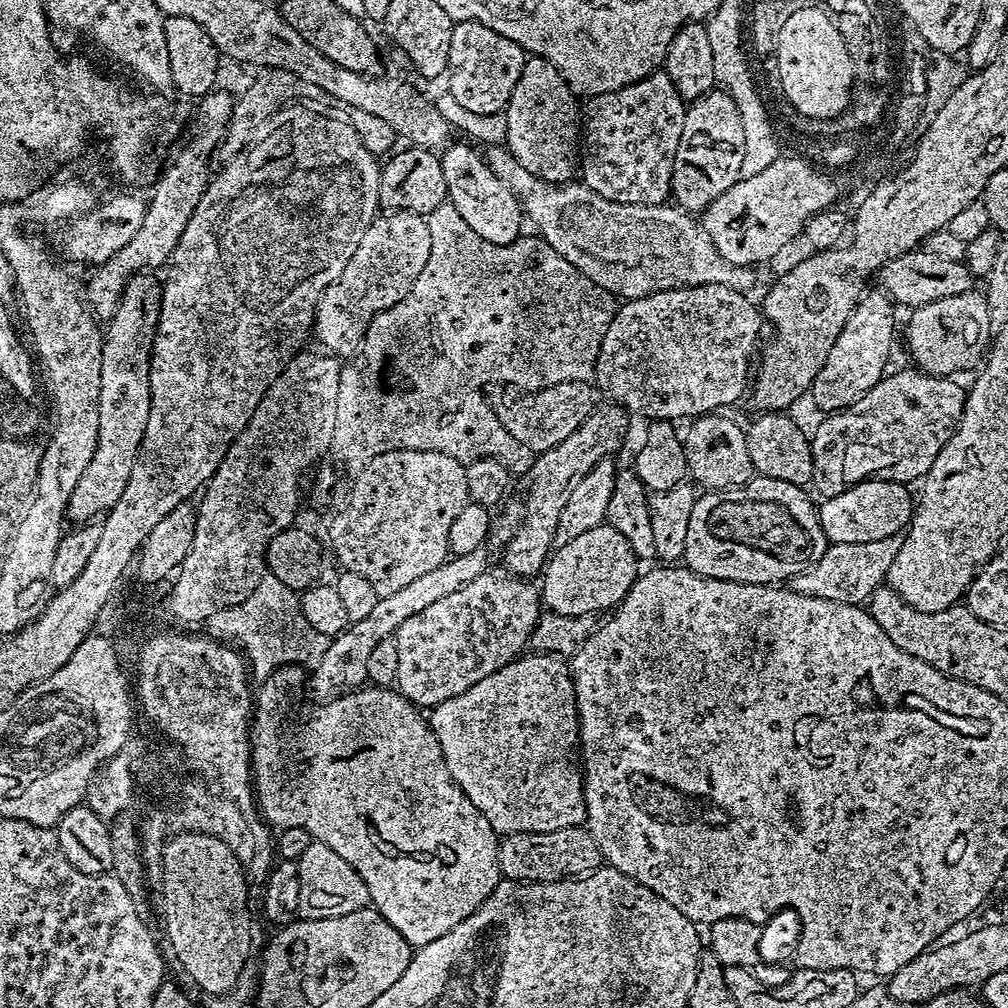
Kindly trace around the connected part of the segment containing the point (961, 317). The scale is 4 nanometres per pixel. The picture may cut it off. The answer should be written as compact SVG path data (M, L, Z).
M976 290L960 293L956 297L944 297L928 305L913 307L908 320L908 352L913 356L915 367L932 376L955 377L979 365L985 359L994 336L990 322L987 295Z

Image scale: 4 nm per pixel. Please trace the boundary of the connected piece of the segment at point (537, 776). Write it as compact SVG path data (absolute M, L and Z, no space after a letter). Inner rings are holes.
M539 654L521 655L512 663L501 666L494 674L482 678L482 682L465 688L463 692L436 705L430 712L430 727L442 750L442 758L448 767L448 775L464 791L466 798L470 798L470 802L474 802L474 806L484 815L486 822L490 822L490 826L497 834L549 832L563 828L578 828L587 821L588 815L584 805L584 778L581 765L578 763L580 719L576 713L576 691L572 685L569 665L563 659Z

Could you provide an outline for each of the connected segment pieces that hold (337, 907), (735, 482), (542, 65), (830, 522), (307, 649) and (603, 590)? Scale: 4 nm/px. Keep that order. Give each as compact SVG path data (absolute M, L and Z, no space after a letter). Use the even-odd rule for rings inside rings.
M314 842L302 850L300 859L295 861L298 870L298 906L296 916L301 920L325 920L326 918L342 918L342 914L354 914L358 910L369 907L370 890L366 890L366 882L346 862L346 858L334 854L330 846Z
M705 414L691 421L688 433L683 433L684 453L688 476L693 485L710 492L726 492L749 484L754 475L748 433L739 428L728 414ZM701 484L701 486L700 486Z
M541 56L525 59L524 69L518 78L518 86L514 86L514 94L506 109L508 116L506 152L513 156L517 165L526 170L529 176L552 184L566 184L573 179L578 168L578 116L576 120L575 99L577 100L577 97L572 89L552 63Z
M873 478L844 489L836 496L829 496L819 505L820 525L826 538L836 546L863 546L866 542L878 542L882 538L903 533L907 529L914 511L914 496L907 492L904 484L895 484L893 480Z
M265 574L260 579L246 602L218 610L218 614L211 616L206 621L206 632L212 639L239 649L243 659L247 663L249 660L260 676L267 672L275 673L285 666L296 666L292 664L304 664L308 655L317 651L318 637L306 618L302 618L299 595L271 574Z
M605 522L551 553L542 573L542 600L558 614L604 614L627 596L637 575L638 561L634 550L630 550L630 542Z

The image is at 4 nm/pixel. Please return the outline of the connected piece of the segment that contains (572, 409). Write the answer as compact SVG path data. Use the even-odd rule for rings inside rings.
M575 380L558 382L537 392L521 391L504 409L499 409L498 415L510 438L514 438L525 453L539 454L566 442L566 438L570 438L570 434L574 434L574 430L578 430L601 403L602 393L595 383Z

